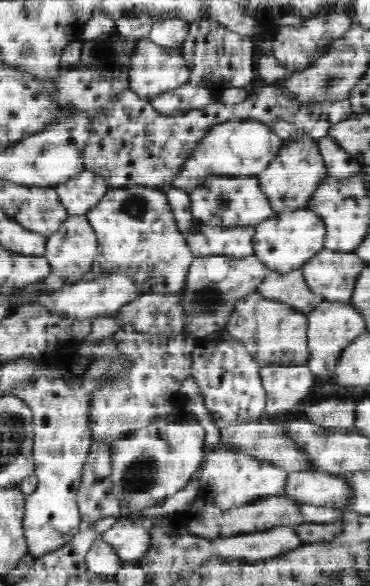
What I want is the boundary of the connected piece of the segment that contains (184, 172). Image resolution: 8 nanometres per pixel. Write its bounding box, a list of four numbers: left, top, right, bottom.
[170,119,284,193]

